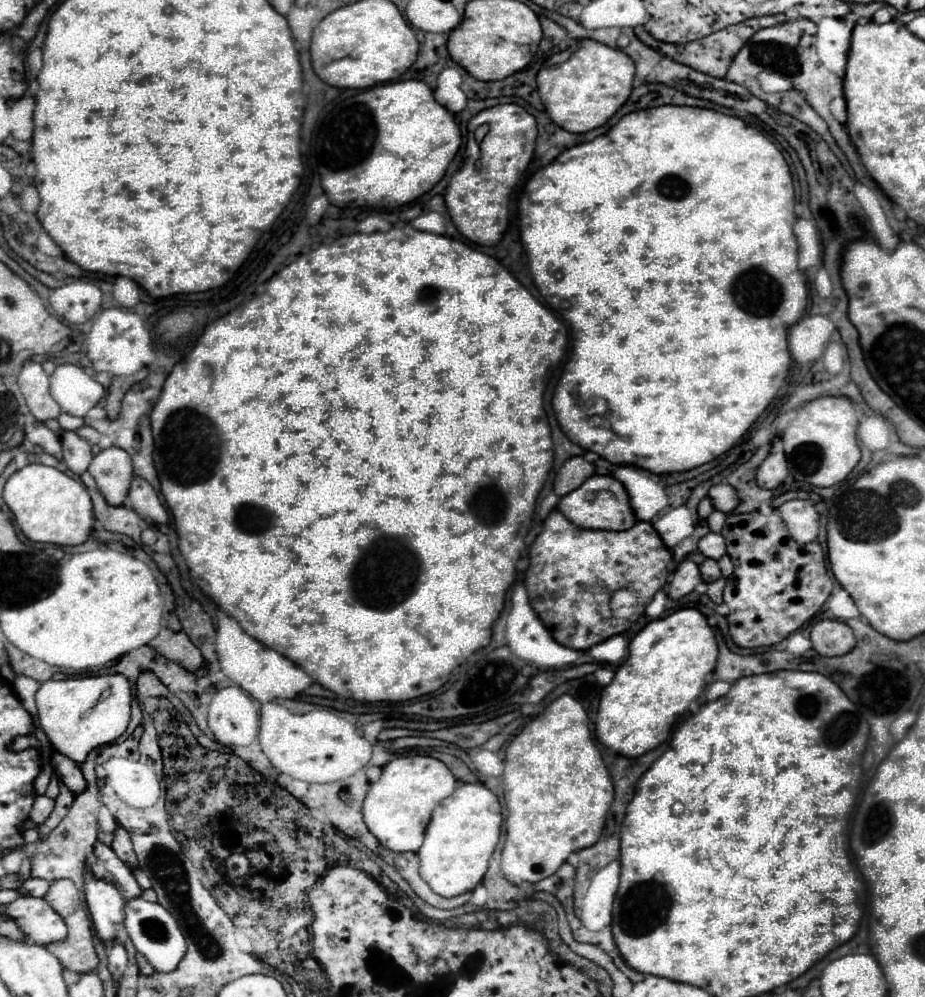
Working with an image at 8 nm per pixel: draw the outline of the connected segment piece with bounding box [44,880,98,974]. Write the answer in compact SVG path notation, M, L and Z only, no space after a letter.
M54 880L48 894L44 896L44 900L60 914L60 918L66 922L68 926L68 938L66 942L58 942L58 944L50 944L48 950L62 962L64 968L78 972L78 974L90 974L98 970L98 956L94 950L94 942L92 942L92 922L90 922L90 914L86 908L86 902L82 900L82 894L76 890L74 882L70 880Z

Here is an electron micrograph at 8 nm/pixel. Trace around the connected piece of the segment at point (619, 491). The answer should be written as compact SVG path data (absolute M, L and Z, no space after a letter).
M590 476L578 490L566 494L558 502L558 510L576 526L590 530L628 530L636 524L630 500L622 482L614 476Z

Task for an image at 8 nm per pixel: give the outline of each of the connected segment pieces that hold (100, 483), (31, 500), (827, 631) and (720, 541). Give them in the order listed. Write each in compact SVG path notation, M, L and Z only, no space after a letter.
M106 448L96 454L88 472L96 480L96 486L106 502L118 506L126 500L132 480L132 462L130 454L122 448Z
M28 464L14 472L4 486L4 502L12 510L15 524L32 542L78 546L84 544L94 530L92 500L86 486L50 466Z
M820 620L812 626L810 632L812 648L822 656L842 656L848 654L856 638L852 634L852 628L840 620Z
M706 534L700 542L698 542L698 550L706 556L706 558L714 558L714 560L720 560L724 554L726 554L726 544L724 544L724 538L720 534Z

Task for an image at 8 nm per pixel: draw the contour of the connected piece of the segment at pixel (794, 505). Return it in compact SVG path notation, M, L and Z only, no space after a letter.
M790 500L778 508L778 514L786 522L790 536L798 544L814 542L818 536L818 512L810 500Z

